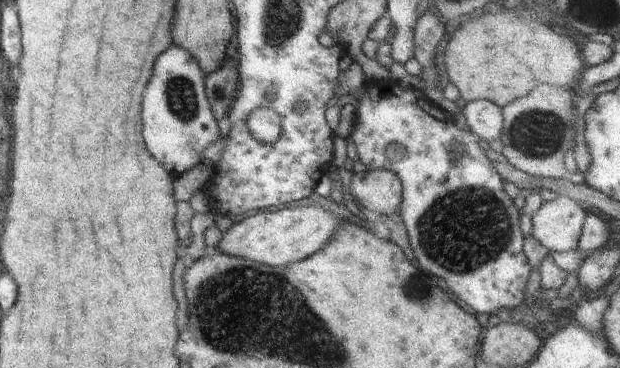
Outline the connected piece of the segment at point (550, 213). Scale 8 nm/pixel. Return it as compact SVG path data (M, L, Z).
M557 196L550 202L543 202L539 211L532 217L532 236L550 252L566 252L578 248L578 241L582 234L582 227L587 217L575 200Z

